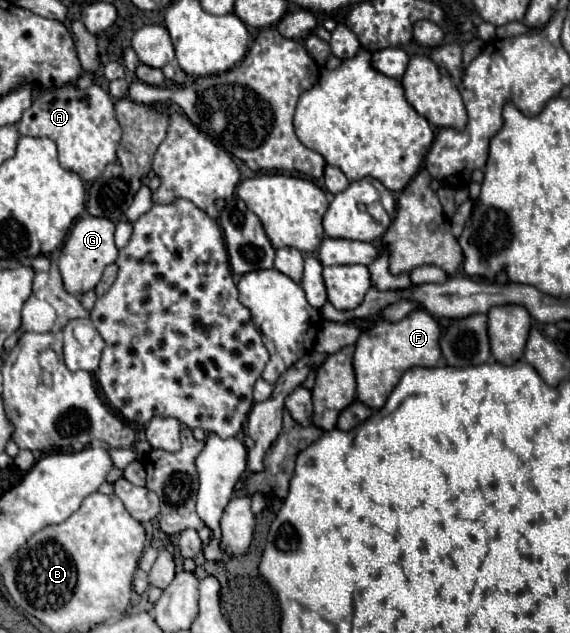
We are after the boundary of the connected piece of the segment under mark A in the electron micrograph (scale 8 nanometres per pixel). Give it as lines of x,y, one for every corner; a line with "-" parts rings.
67,84
63,88
41,92
35,96
31,108
23,112
23,118
17,122
17,130
21,136
53,140
59,150
59,164
65,170
75,172
83,182
93,182
107,164
117,160
121,140
121,126
115,118
113,100
97,84
87,90

